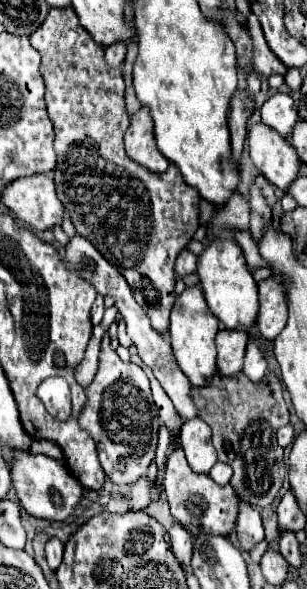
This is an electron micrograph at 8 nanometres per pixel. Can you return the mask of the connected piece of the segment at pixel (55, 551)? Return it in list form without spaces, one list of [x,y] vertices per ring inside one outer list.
[[[51,538],[45,544],[45,556],[47,556],[49,568],[55,572],[59,568],[59,564],[61,564],[61,558],[63,558],[63,544],[57,538]]]

